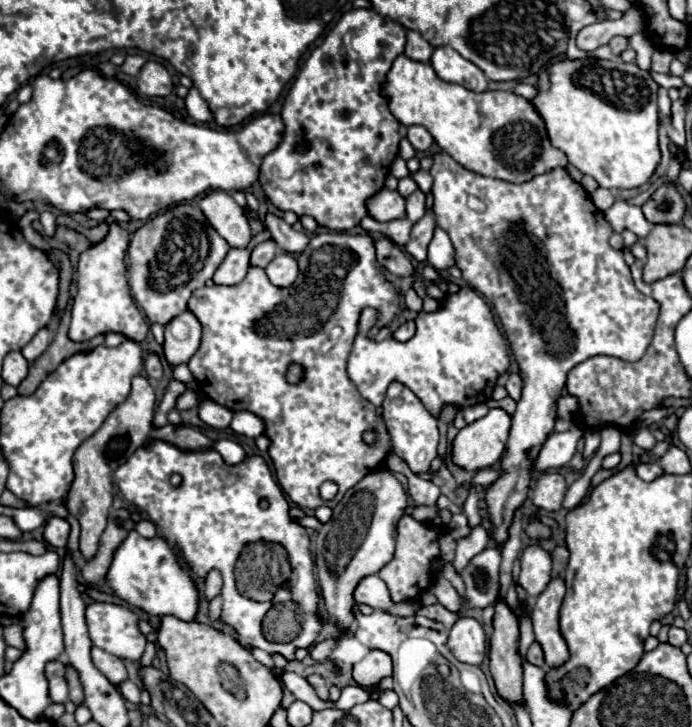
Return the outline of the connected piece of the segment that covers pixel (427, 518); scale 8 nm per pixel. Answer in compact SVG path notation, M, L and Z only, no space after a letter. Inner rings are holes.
M417 506L412 512L412 517L419 522L430 522L438 513L436 506Z

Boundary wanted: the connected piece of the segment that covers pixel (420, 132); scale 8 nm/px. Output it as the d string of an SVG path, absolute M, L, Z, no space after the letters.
M409 126L407 140L413 144L415 150L427 150L433 144L433 136L423 126Z

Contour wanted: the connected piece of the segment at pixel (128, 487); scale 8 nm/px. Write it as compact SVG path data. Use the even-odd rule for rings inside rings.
M149 440L147 446L137 448L137 452L113 472L113 482L117 484L117 488L121 490L121 494L127 498L127 501L134 504L141 512L145 512L149 520L159 528L161 536L171 546L175 546L179 550L179 554L183 556L183 560L189 566L189 572L191 572L193 580L205 582L205 578L207 578L207 574L211 570L219 570L221 572L221 576L223 576L223 588L221 588L223 614L221 614L221 622L225 622L229 628L233 628L233 632L237 634L237 640L241 644L245 644L249 648L251 646L261 648L261 650L265 650L269 654L279 652L287 660L293 660L295 648L309 648L313 644L313 640L317 638L317 634L321 630L321 618L317 614L319 594L317 594L317 584L315 584L315 574L313 574L315 564L313 564L313 558L311 558L311 540L309 540L309 534L305 532L305 528L299 526L289 516L289 502L287 502L285 494L281 492L281 486L277 484L269 464L261 456L247 456L243 462L229 466L229 464L223 462L221 454L217 450L213 450L213 448L189 452L189 450L181 450L175 444L169 444L169 442L163 442L163 440ZM171 474L181 474L183 476L183 482L181 482L179 488L171 488L171 484L169 484ZM261 498L269 500L269 508L267 510L263 510L259 506ZM255 540L277 542L277 544L285 546L285 550L289 552L289 562L291 562L293 574L291 574L291 578L287 580L287 584L285 584L283 589L283 591L287 591L286 595L289 596L289 599L285 599L285 601L289 600L299 604L299 608L303 610L305 618L303 618L303 628L301 628L299 636L295 640L287 642L287 644L269 642L269 640L265 640L265 636L261 632L261 622L263 622L267 610L273 604L282 602L283 599L278 599L282 595L278 596L277 591L271 602L255 602L255 600L243 598L237 592L237 586L235 586L233 568L235 568L237 556L239 556L239 552L243 550L243 546L247 542L255 542Z

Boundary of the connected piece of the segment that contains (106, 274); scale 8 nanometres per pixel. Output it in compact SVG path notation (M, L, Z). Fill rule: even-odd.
M111 224L109 234L89 250L85 250L79 256L77 264L77 296L73 304L73 318L71 318L71 328L69 328L69 338L71 340L91 340L97 334L107 334L107 332L117 332L127 336L129 340L143 342L149 324L141 316L139 308L133 304L129 284L125 278L125 252L129 246L129 234L119 226Z

